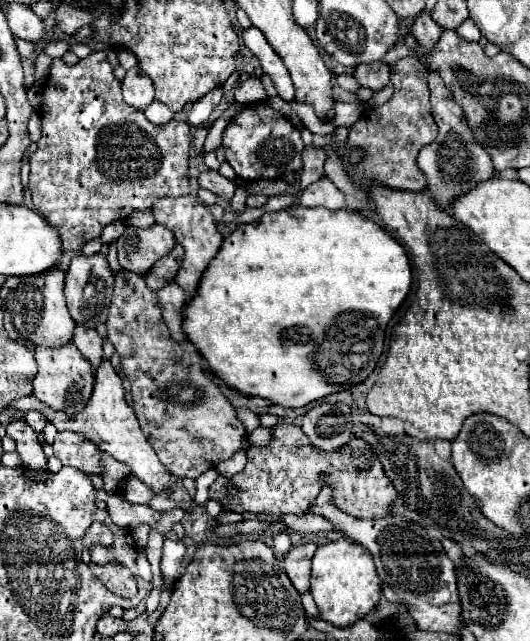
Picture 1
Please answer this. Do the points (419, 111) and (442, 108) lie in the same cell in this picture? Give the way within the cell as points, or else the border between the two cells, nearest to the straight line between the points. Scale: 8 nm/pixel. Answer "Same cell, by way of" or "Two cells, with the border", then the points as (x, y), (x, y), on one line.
Two cells, with the border (428, 188), (426, 173), (418, 166), (417, 157), (419, 151), (425, 145), (433, 143), (439, 134), (430, 106), (428, 78), (431, 73)

